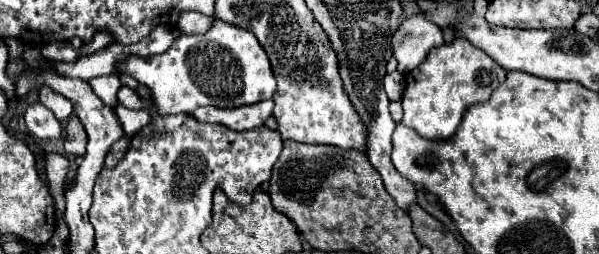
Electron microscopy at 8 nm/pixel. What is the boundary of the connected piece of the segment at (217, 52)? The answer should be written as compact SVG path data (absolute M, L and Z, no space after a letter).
M214 19L210 29L204 35L180 35L174 45L156 57L128 57L120 69L116 69L118 75L132 75L140 83L148 85L152 89L152 101L158 107L160 115L166 113L192 113L194 109L202 105L214 105L214 107L240 107L240 105L252 105L264 99L270 99L276 91L276 79L270 69L270 61L266 57L266 51L258 43L256 35L252 31L244 31L236 25L228 25L220 19Z

